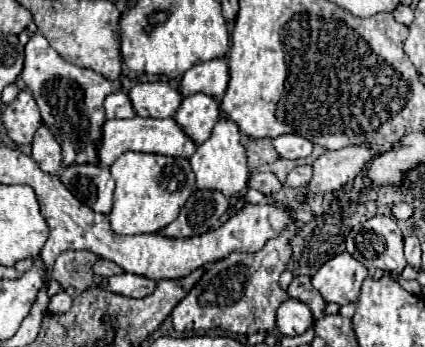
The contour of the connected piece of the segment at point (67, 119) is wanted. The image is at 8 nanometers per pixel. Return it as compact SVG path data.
M37 32L25 46L25 66L21 72L35 102L39 104L43 122L51 128L63 148L63 166L97 164L97 144L105 122L103 100L111 92L121 90L121 82L105 80L101 74L65 62L49 42Z

